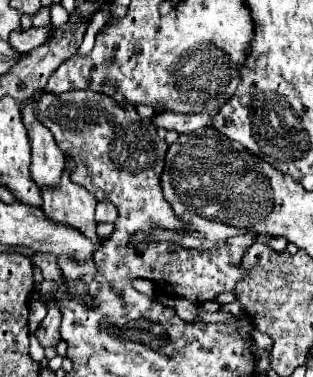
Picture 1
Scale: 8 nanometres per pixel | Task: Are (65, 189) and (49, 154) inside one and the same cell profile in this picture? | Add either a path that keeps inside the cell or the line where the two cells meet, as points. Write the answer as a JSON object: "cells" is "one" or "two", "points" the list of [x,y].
{"cells":"two","points":[[42,188],[54,187],[60,181],[60,174],[62,173],[64,166],[66,165],[65,153]]}

